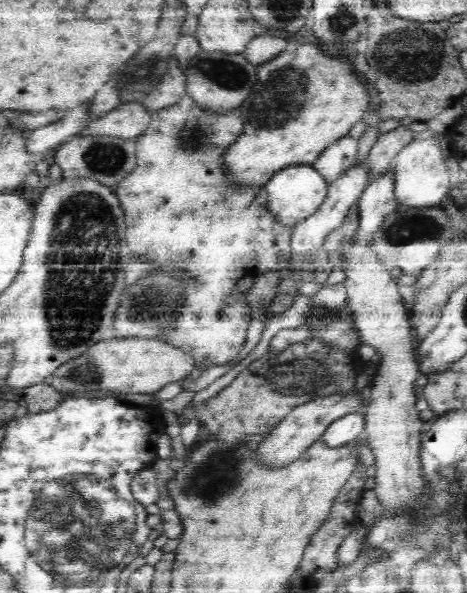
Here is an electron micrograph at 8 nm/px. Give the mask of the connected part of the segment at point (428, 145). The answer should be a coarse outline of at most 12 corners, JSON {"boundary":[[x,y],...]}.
{"boundary":[[414,139],[396,156],[396,201],[442,206],[450,177],[435,140]]}

